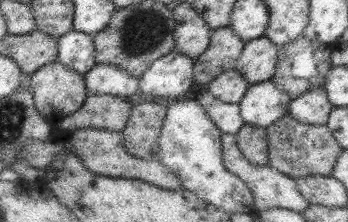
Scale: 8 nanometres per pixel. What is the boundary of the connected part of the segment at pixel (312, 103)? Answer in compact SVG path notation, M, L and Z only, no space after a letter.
M318 87L290 100L288 115L302 124L325 126L332 108L325 90Z

